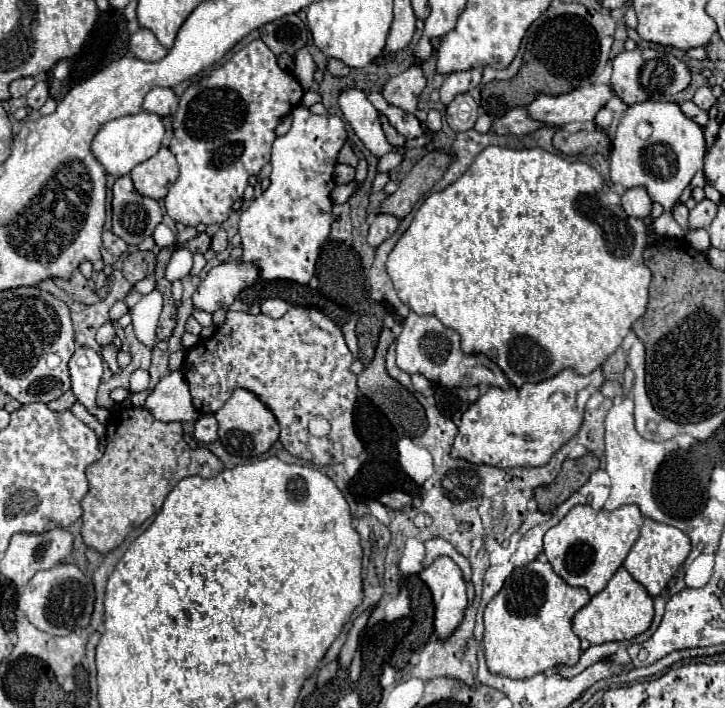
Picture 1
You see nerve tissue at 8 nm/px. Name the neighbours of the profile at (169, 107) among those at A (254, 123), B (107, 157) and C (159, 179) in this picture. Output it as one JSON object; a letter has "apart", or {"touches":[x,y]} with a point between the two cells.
{"A":{"touches":[177,107]},"B":{"touches":[153,113]},"C":"apart"}

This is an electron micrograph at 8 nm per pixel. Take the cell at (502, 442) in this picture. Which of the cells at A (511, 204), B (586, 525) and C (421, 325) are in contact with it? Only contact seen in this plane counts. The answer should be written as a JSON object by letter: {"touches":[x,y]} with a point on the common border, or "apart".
{"A":{"touches":[556,374]},"B":"apart","C":{"touches":[498,386]}}

